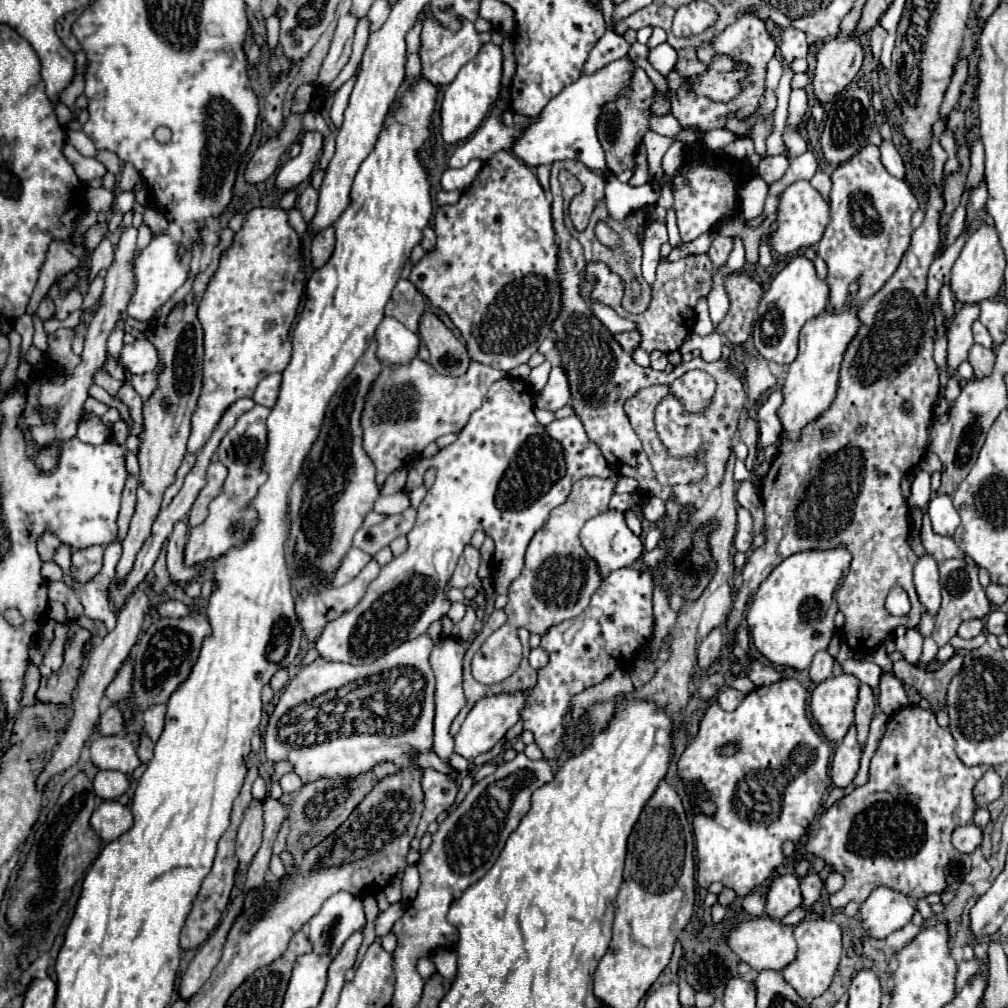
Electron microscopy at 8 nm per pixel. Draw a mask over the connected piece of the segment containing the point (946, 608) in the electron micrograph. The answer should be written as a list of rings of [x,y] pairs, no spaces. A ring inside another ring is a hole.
[[[945,559],[939,565],[939,575],[941,575],[941,607],[935,615],[935,631],[933,631],[933,639],[939,647],[947,645],[955,635],[957,629],[963,621],[967,619],[983,619],[985,615],[989,615],[991,611],[991,603],[985,595],[985,589],[981,587],[979,579],[977,579],[977,569],[967,565],[965,559]]]

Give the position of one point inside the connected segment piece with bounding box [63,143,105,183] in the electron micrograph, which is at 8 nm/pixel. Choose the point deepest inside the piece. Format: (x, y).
(87, 168)

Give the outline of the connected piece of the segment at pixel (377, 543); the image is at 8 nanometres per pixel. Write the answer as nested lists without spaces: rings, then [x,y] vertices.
[[[409,507],[405,511],[405,515],[391,515],[387,517],[385,521],[373,525],[373,527],[361,527],[357,533],[355,533],[355,539],[353,539],[353,545],[363,549],[365,553],[369,555],[375,555],[379,553],[383,547],[387,547],[393,539],[401,537],[401,535],[407,535],[413,525],[415,525],[415,509]]]

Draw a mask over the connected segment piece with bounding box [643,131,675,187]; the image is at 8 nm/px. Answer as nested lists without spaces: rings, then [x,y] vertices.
[[[647,131],[643,135],[643,145],[647,149],[647,163],[649,163],[649,183],[653,187],[659,187],[661,179],[663,179],[663,169],[661,169],[661,159],[665,155],[665,151],[669,149],[669,145],[673,143],[675,139],[667,139],[667,137],[661,137],[659,133],[653,133],[653,131]]]

